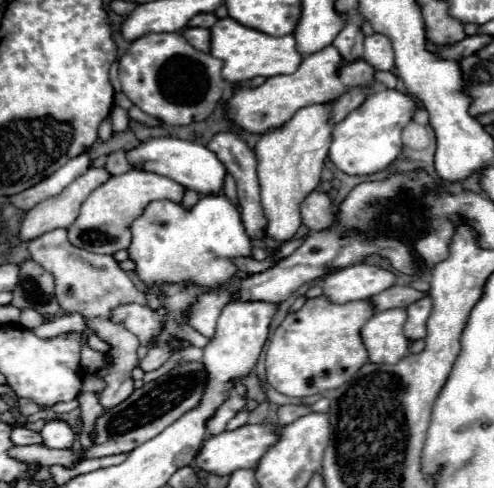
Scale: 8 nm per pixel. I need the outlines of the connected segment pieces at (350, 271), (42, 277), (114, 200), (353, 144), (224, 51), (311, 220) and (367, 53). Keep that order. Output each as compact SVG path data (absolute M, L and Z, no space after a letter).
M359 263L347 269L339 269L321 281L323 297L331 303L349 303L367 299L371 293L381 293L395 283L395 275L387 269Z
M27 259L19 265L19 283L13 289L13 301L17 309L35 309L41 315L59 315L59 305L53 295L55 281L41 265Z
M131 169L127 173L113 175L103 185L99 185L81 205L77 219L73 221L71 227L67 227L69 241L75 247L91 251L91 253L109 253L111 255L119 249L127 249L127 245L131 241L129 225L135 217L139 217L139 213L143 213L147 203L157 201L157 199L171 199L171 201L181 203L183 191L185 189L179 183L171 181L169 177L163 177L163 175L157 175L151 171L143 171L143 169Z
M379 89L367 97L367 101L351 111L333 129L333 143L329 147L331 163L347 175L371 175L383 171L397 159L403 149L401 129L413 119L415 103L409 95L395 89Z
M231 17L219 19L211 27L211 51L209 55L223 59L223 77L231 83L247 81L257 75L261 77L273 77L279 73L295 73L299 67L299 61L303 59L297 49L295 49L295 39L293 35L283 35L283 37L271 37L267 33L261 33L257 29L249 29L241 23L237 23Z
M315 189L303 199L301 219L311 231L319 231L319 229L325 229L327 225L331 225L333 213L331 213L331 201L329 201L327 193L321 193Z
M375 33L375 35L367 37L367 39L365 39L363 59L365 59L373 69L389 71L389 69L395 65L391 41L389 41L385 35L381 35L381 33Z

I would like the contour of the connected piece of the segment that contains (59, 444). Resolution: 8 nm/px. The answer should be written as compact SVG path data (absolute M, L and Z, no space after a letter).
M49 421L41 431L39 431L43 445L49 449L71 449L75 443L75 433L65 421Z

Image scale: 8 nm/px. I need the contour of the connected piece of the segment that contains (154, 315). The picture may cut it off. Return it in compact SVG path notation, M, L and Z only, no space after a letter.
M135 303L119 305L119 309L115 309L115 321L123 321L127 329L131 329L139 337L141 345L149 345L159 335L165 315L167 315L165 307L153 311L145 305Z

